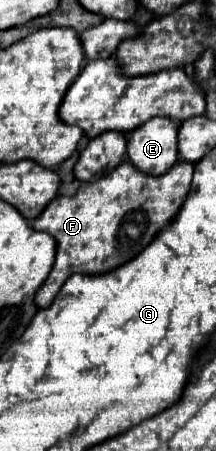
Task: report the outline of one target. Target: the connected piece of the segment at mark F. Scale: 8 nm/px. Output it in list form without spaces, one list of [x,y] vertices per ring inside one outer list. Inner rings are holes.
[[[123,161],[111,173],[91,183],[83,183],[71,197],[55,197],[39,219],[33,221],[35,231],[49,233],[57,243],[55,265],[35,295],[39,309],[49,307],[63,283],[73,275],[103,275],[109,273],[133,257],[137,257],[159,231],[163,231],[179,213],[193,177],[191,163],[175,163],[165,175],[151,177],[139,173],[129,161]],[[145,195],[155,195],[147,197]]]

